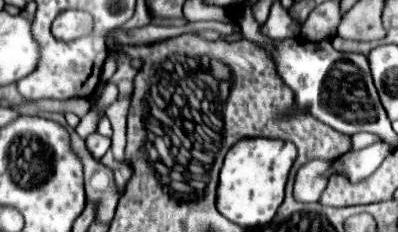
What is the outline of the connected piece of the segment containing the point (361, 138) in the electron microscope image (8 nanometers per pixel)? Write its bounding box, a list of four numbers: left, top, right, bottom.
[352,133,380,149]

